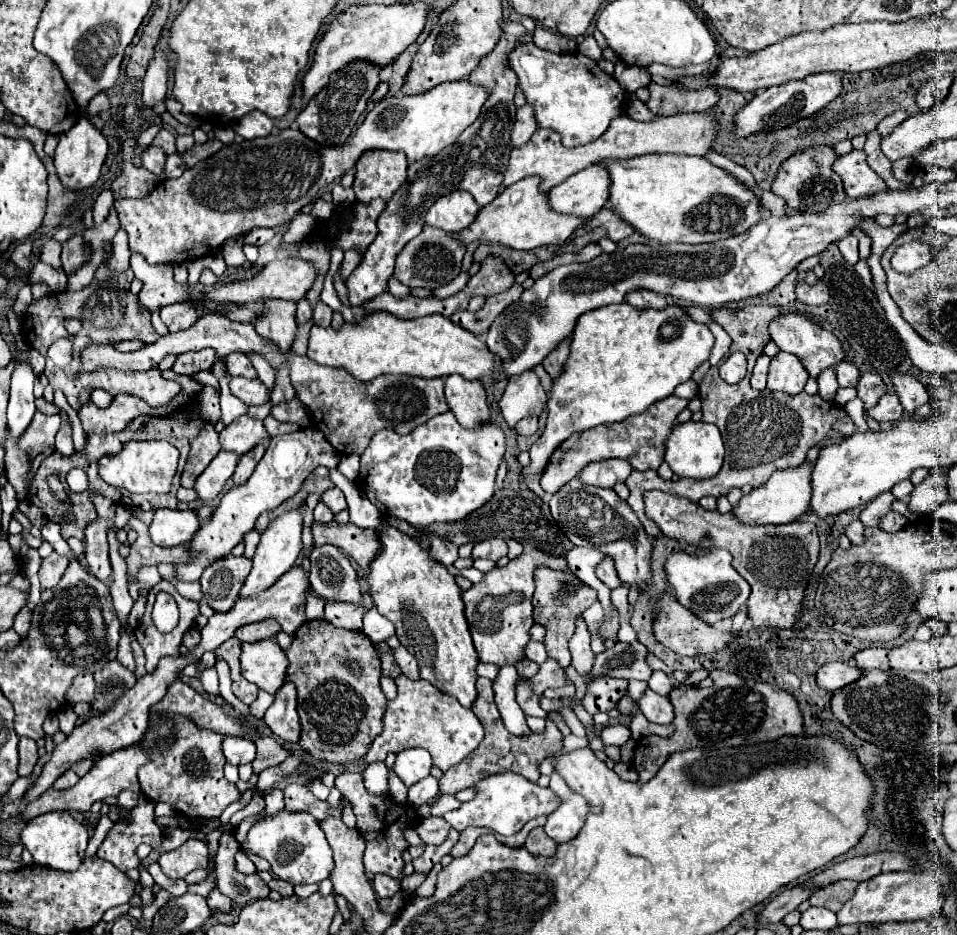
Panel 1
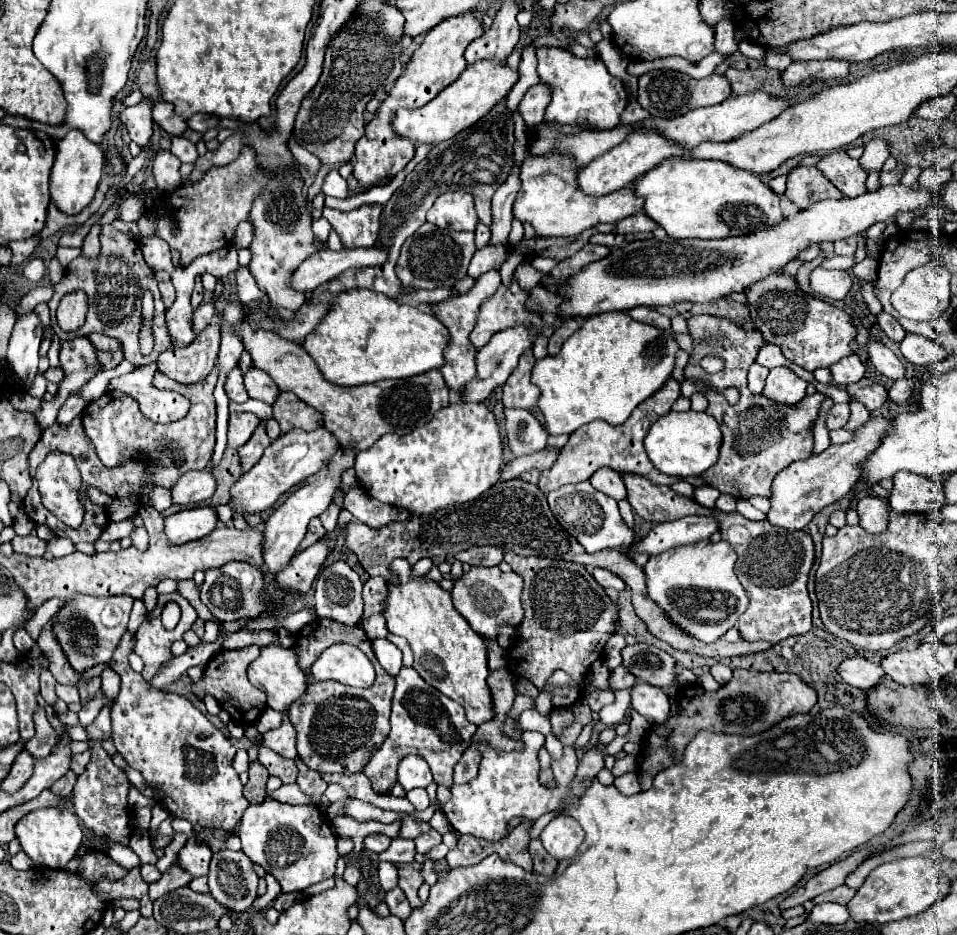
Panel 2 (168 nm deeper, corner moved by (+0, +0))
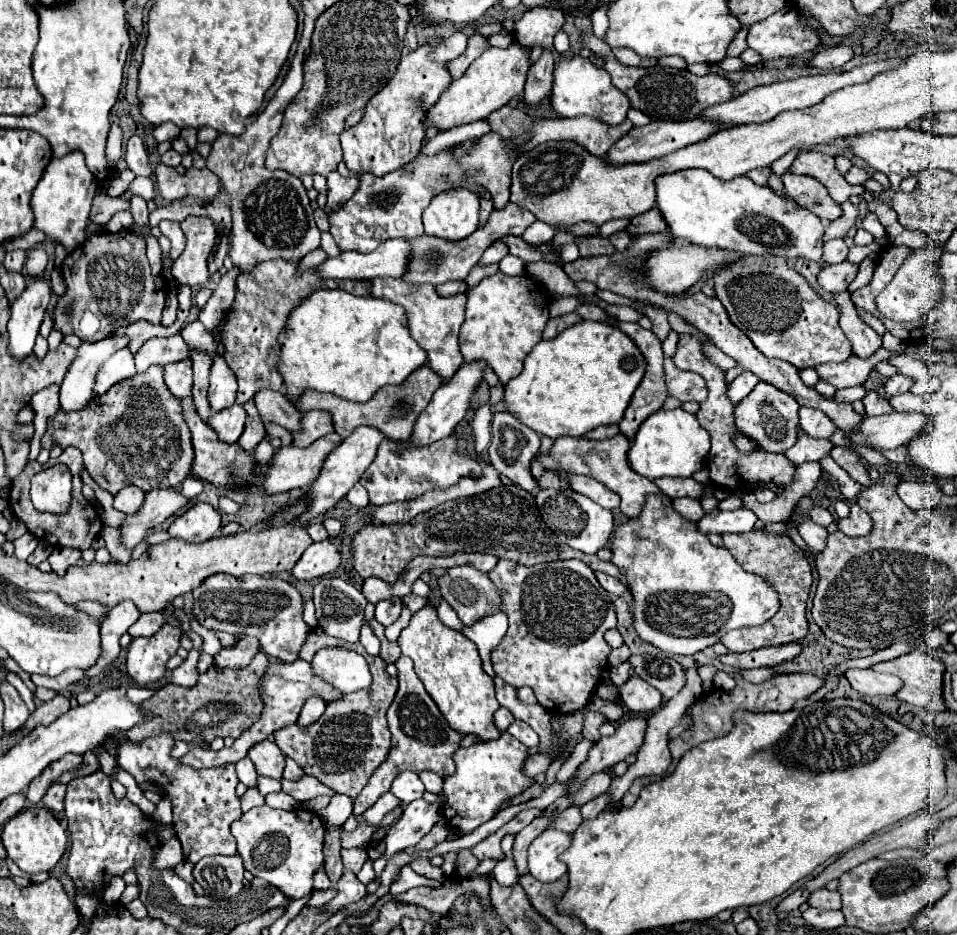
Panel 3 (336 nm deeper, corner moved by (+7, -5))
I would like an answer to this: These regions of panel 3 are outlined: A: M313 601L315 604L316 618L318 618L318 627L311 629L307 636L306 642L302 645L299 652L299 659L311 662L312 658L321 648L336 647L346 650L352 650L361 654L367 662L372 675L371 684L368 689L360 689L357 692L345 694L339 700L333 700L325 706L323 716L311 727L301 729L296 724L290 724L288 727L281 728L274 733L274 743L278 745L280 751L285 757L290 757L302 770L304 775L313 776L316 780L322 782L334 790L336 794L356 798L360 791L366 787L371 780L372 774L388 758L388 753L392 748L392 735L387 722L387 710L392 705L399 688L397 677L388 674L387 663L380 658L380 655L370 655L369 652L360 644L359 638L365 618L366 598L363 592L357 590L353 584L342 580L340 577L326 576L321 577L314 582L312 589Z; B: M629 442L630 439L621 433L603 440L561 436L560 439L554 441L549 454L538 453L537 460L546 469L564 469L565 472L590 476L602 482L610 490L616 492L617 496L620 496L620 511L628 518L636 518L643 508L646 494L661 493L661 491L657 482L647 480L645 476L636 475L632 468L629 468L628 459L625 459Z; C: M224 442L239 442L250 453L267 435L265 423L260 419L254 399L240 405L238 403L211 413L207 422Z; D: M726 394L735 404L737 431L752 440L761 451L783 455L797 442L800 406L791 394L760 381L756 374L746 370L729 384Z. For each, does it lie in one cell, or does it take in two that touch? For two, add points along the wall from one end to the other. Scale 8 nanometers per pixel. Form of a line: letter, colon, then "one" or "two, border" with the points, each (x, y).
A: two, border (317, 628), (319, 627), (329, 635), (348, 642), (358, 641)
B: one
C: two, border (243, 405), (245, 419), (243, 429), (237, 439), (238, 441)
D: two, border (760, 381), (747, 394), (735, 405)

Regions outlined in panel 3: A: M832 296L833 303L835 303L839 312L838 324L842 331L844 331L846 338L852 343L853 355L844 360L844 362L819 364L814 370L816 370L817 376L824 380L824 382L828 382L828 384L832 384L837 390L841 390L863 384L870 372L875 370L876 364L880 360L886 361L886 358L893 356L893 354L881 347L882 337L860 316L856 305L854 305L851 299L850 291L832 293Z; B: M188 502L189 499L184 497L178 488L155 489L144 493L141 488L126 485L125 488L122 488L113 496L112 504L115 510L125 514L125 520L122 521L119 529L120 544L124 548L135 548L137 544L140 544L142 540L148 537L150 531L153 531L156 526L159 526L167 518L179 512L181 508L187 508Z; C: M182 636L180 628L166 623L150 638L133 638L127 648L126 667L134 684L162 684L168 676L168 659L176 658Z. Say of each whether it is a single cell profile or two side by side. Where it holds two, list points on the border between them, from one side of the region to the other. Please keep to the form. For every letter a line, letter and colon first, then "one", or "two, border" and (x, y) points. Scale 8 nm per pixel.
A: two, border (881, 347), (869, 357), (863, 358), (853, 355)
B: two, border (145, 493), (143, 502), (139, 507), (131, 514), (125, 515)
C: one

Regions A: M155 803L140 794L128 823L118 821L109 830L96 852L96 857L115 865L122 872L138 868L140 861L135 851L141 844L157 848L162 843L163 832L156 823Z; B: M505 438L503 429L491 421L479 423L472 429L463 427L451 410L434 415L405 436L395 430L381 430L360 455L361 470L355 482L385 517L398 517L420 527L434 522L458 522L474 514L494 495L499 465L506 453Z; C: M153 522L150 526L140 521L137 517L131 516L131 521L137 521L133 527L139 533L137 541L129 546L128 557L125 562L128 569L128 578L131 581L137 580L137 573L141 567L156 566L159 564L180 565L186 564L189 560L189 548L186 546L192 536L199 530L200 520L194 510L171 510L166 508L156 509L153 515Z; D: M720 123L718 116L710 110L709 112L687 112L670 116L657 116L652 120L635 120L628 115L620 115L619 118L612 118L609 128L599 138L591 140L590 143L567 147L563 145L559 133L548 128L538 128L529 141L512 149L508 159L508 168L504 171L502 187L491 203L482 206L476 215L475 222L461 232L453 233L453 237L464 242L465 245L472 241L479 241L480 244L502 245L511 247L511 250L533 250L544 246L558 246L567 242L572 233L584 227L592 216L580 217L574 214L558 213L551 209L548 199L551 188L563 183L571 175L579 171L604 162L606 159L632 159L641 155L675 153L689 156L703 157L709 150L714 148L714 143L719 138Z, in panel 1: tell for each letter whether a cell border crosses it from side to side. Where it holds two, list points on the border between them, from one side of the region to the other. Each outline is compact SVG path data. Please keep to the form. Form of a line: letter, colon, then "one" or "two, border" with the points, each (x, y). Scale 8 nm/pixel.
A: one
B: one
C: two, border (148, 526), (150, 538), (159, 546), (185, 546)
D: two, border (504, 188), (523, 177), (537, 175), (539, 177), (538, 187), (548, 192)

